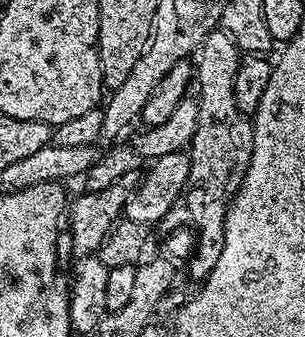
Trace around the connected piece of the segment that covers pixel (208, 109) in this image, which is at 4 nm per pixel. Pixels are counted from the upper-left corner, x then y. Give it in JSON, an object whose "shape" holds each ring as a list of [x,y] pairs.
{"shape":[[[221,28],[213,29],[205,36],[197,51],[193,74],[197,79],[197,101],[199,115],[197,128],[191,137],[189,153],[191,167],[187,190],[183,196],[183,205],[195,221],[196,246],[187,266],[193,281],[206,281],[224,250],[224,217],[229,201],[234,197],[247,172],[247,161],[251,159],[253,148],[253,122],[248,115],[240,112],[233,96],[233,80],[239,67],[241,52]]]}

